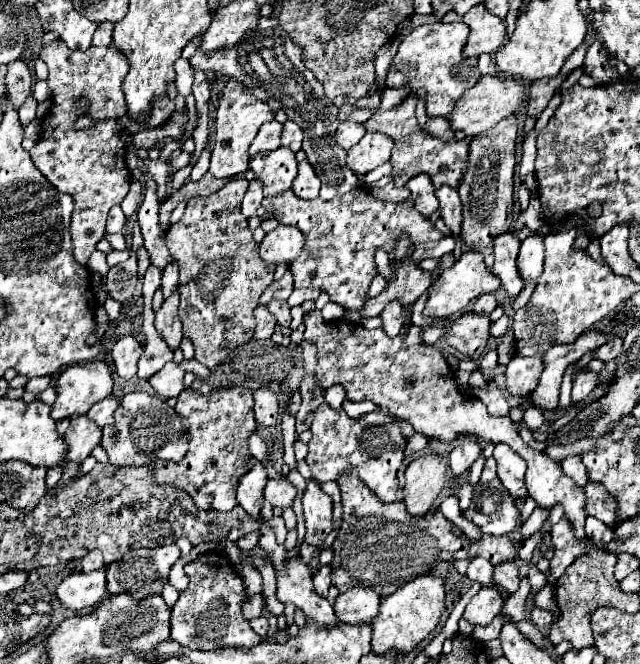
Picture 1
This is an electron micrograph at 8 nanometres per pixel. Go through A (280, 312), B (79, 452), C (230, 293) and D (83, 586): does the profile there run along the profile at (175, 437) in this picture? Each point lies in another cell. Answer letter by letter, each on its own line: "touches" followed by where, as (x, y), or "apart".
A: apart
B: touches (101, 436)
C: apart
D: apart

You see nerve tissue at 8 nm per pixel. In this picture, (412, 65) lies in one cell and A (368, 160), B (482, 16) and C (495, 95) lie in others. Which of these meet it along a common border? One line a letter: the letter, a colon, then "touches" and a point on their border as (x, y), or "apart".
A: apart
B: touches (466, 39)
C: touches (462, 96)

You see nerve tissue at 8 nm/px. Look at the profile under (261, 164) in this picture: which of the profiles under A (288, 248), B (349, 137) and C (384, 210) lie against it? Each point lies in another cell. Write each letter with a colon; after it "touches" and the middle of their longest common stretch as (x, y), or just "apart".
A: apart
B: apart
C: touches (277, 193)

